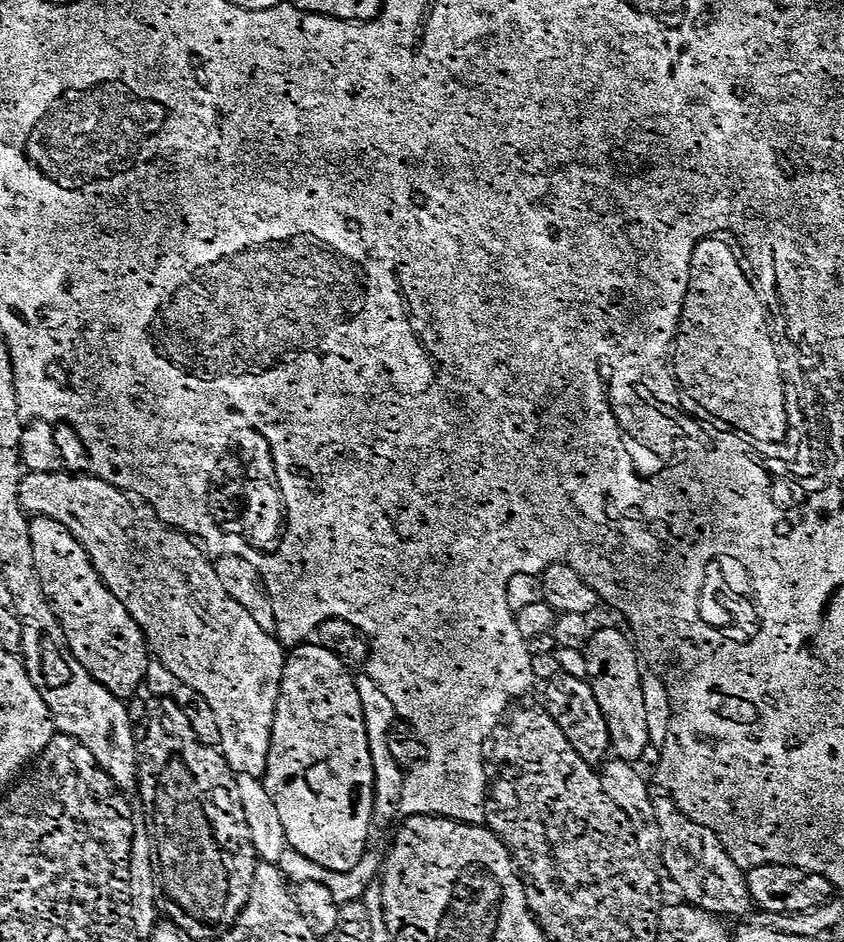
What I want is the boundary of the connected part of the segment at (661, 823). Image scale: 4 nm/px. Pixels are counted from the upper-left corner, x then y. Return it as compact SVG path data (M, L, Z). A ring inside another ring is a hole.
M668 794L653 795L654 818L658 818L658 827L662 830L664 858L662 868L668 871L670 879L681 892L683 903L711 912L713 916L744 916L753 911L754 903L748 889L748 877L745 869L734 862L731 854L722 846L718 834L706 826L691 820L676 805Z

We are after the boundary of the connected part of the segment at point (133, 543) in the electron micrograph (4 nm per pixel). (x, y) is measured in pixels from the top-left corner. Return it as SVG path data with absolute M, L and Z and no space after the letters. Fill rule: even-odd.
M67 470L55 472L54 474L28 472L18 486L18 494L20 495L20 501L25 512L32 516L54 518L54 522L62 522L62 526L66 526L66 530L70 530L70 534L74 534L74 538L78 538L78 542L86 550L86 554L90 558L94 570L98 570L102 582L111 590L114 598L118 598L118 602L122 602L122 606L126 606L130 618L134 618L134 622L138 622L138 626L142 630L145 640L148 642L151 655L165 664L167 670L170 670L174 674L177 682L185 684L188 687L193 687L194 690L202 694L203 698L206 698L207 702L210 702L211 709L214 710L215 717L218 720L218 727L221 731L219 749L223 752L225 758L228 759L228 765L232 767L233 772L237 776L263 778L266 774L268 755L270 754L270 746L272 745L274 714L278 710L278 698L280 697L280 687L282 686L286 648L285 645L276 639L273 633L262 630L262 626L258 626L258 622L254 622L254 617L244 607L238 606L238 602L234 602L234 598L230 598L230 594L226 594L226 589L222 587L222 582L216 573L215 563L209 559L203 547L193 537L184 535L184 533L176 528L169 528L160 519L160 515L153 510L151 504L123 492L120 488L114 487L110 482L100 479L95 474L73 474Z

